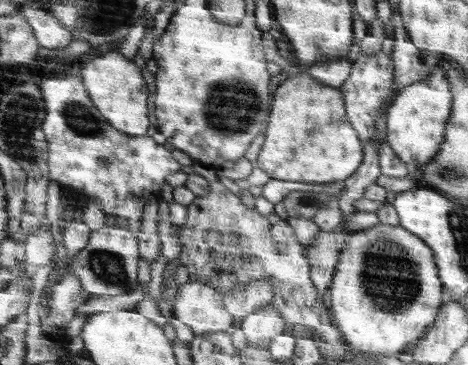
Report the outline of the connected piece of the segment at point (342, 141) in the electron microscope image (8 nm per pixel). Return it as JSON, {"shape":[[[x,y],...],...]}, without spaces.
{"shape":[[[309,74],[295,75],[277,87],[271,124],[252,156],[255,165],[271,179],[330,183],[345,180],[354,174],[365,158],[365,143],[354,125],[345,116],[345,98],[342,91],[320,84]]]}

